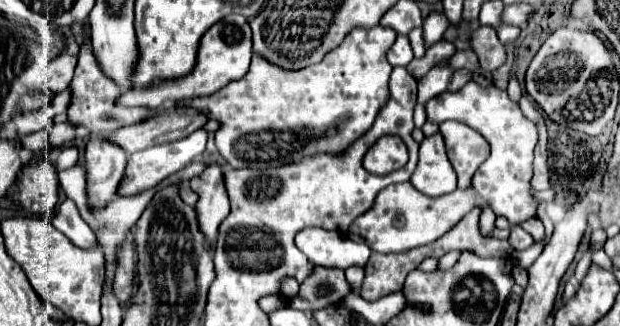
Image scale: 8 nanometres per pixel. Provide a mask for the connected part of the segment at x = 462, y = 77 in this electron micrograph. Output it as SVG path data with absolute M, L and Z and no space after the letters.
M466 69L456 70L451 79L448 91L459 91L471 79L471 72Z

